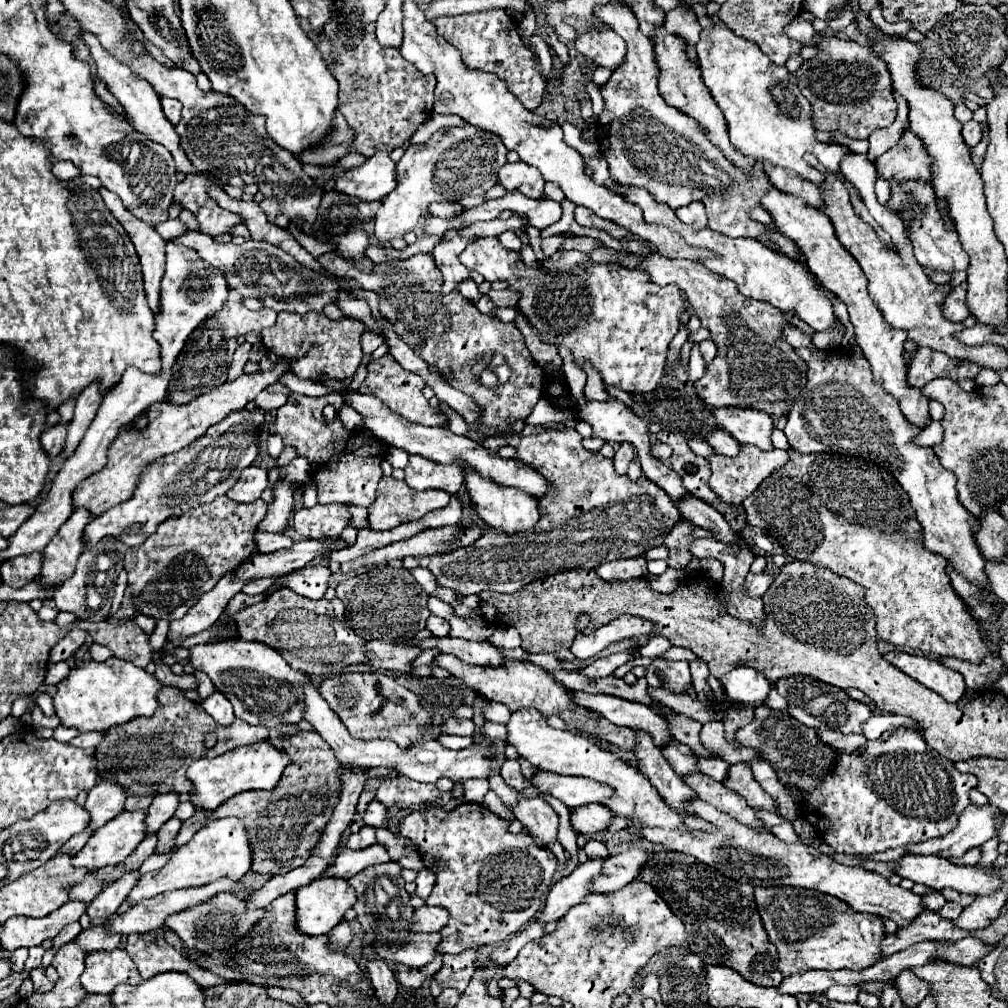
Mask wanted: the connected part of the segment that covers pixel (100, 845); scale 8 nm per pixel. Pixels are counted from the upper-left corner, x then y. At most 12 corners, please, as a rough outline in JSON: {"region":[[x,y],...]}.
{"region":[[145,810],[121,812],[71,858],[97,870],[145,838]]}

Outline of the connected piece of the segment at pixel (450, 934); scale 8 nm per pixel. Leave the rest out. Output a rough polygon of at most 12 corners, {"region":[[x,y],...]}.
{"region":[[483,804],[401,818],[451,914],[441,954],[545,904],[555,856]]}

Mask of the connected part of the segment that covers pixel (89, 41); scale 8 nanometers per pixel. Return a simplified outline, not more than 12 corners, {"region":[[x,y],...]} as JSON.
{"region":[[81,32],[97,76],[129,124],[169,148],[177,170],[197,172],[179,148],[159,94]]}

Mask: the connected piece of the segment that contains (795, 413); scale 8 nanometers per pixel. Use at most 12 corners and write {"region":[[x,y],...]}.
{"region":[[797,348],[807,386],[783,430],[909,494],[925,548],[991,594],[979,524],[921,430],[843,348]]}

